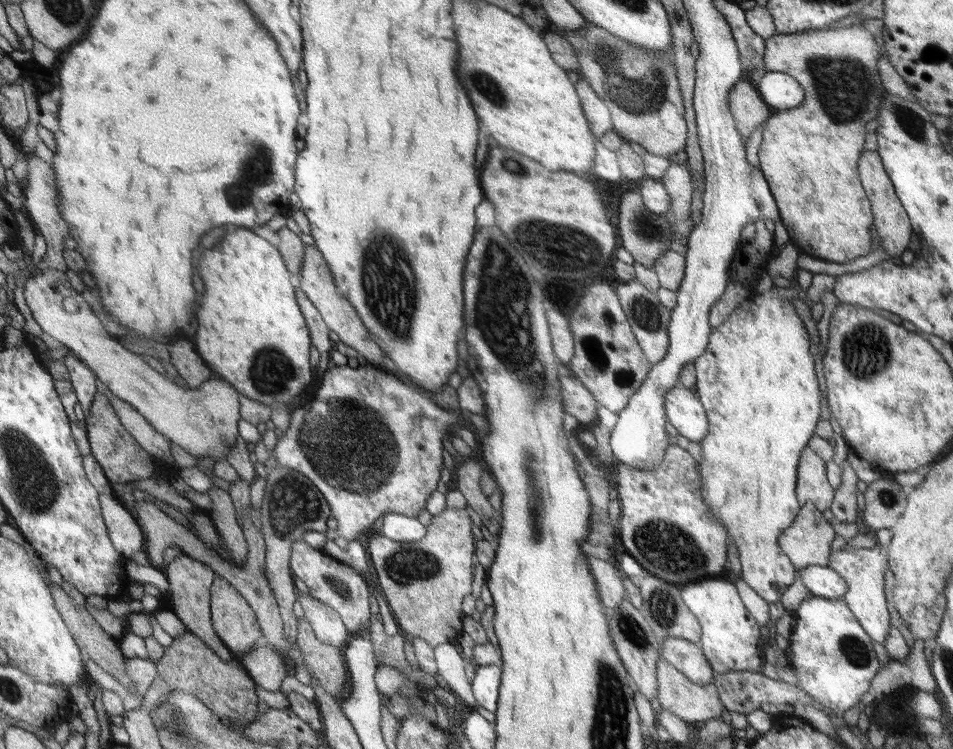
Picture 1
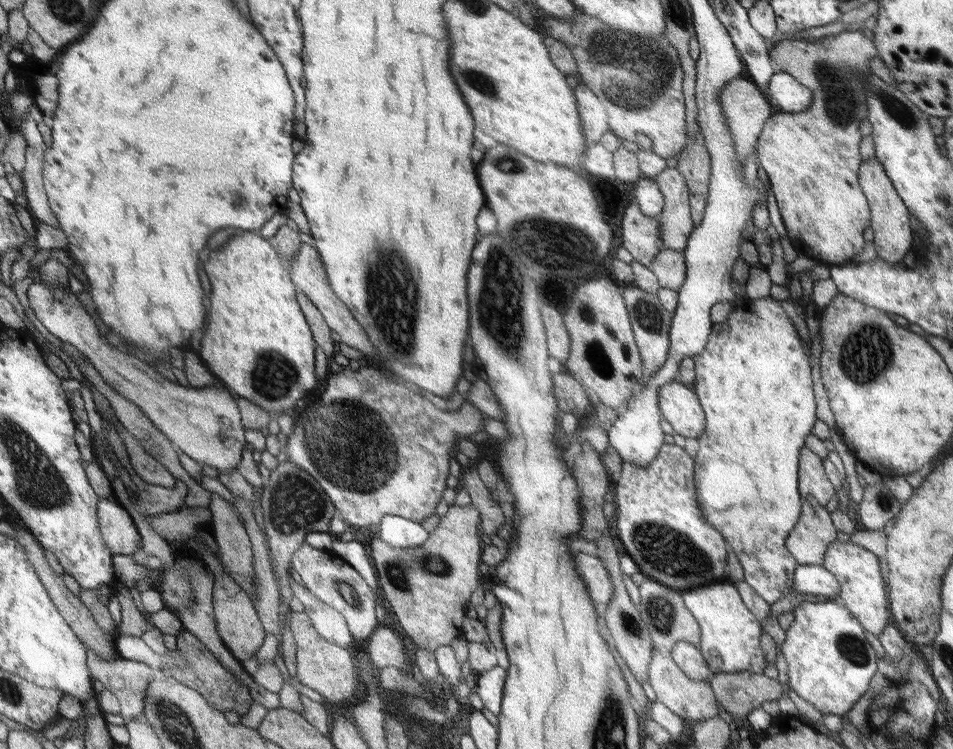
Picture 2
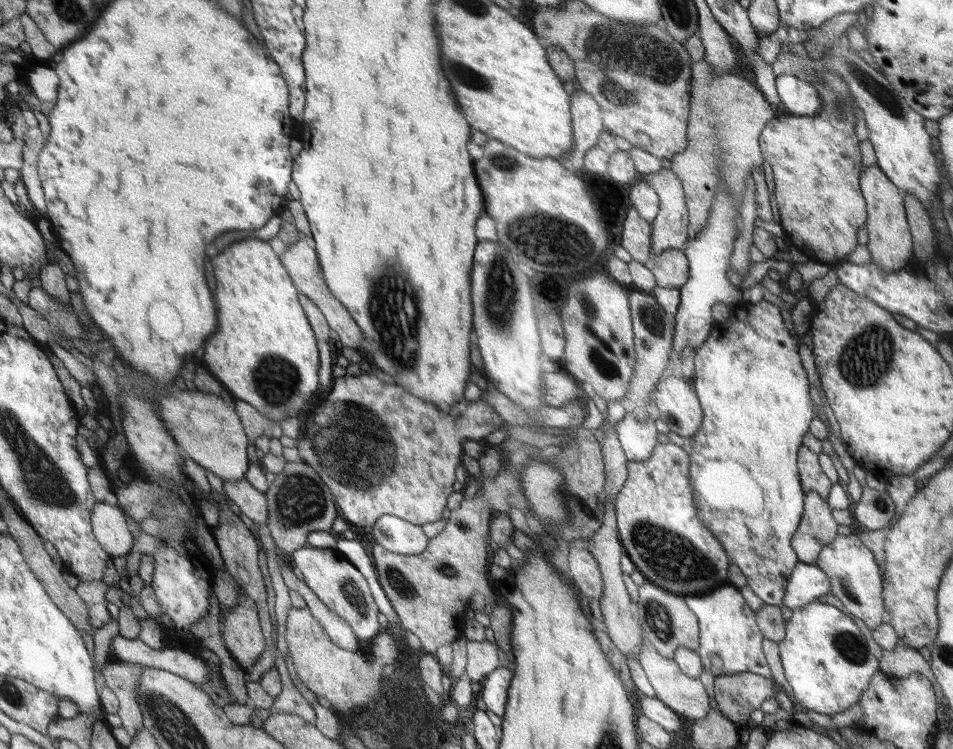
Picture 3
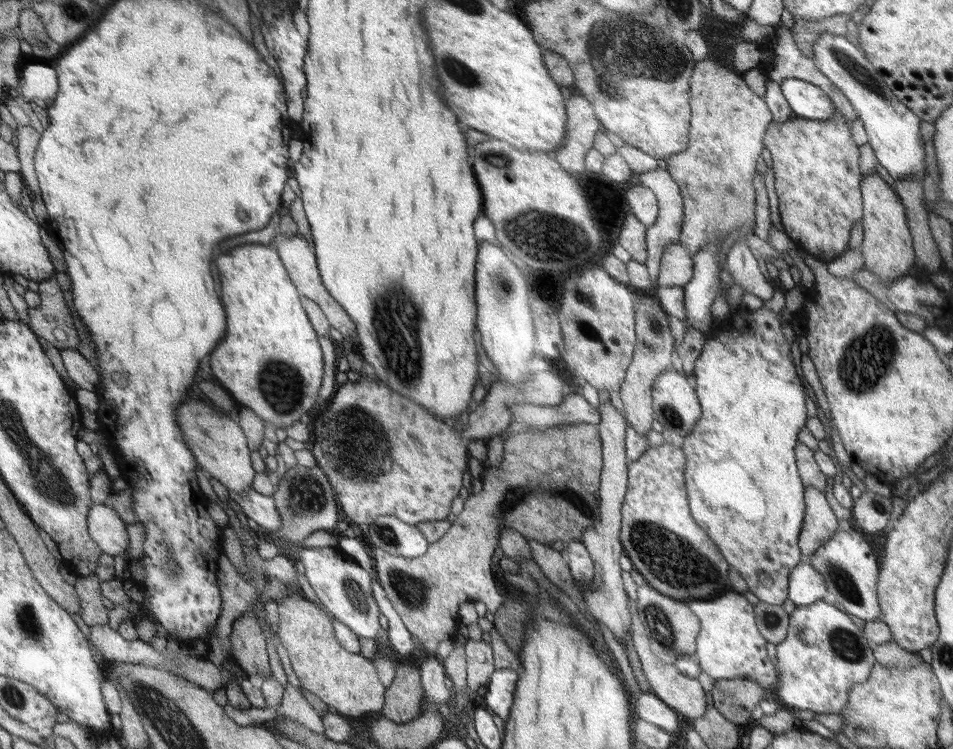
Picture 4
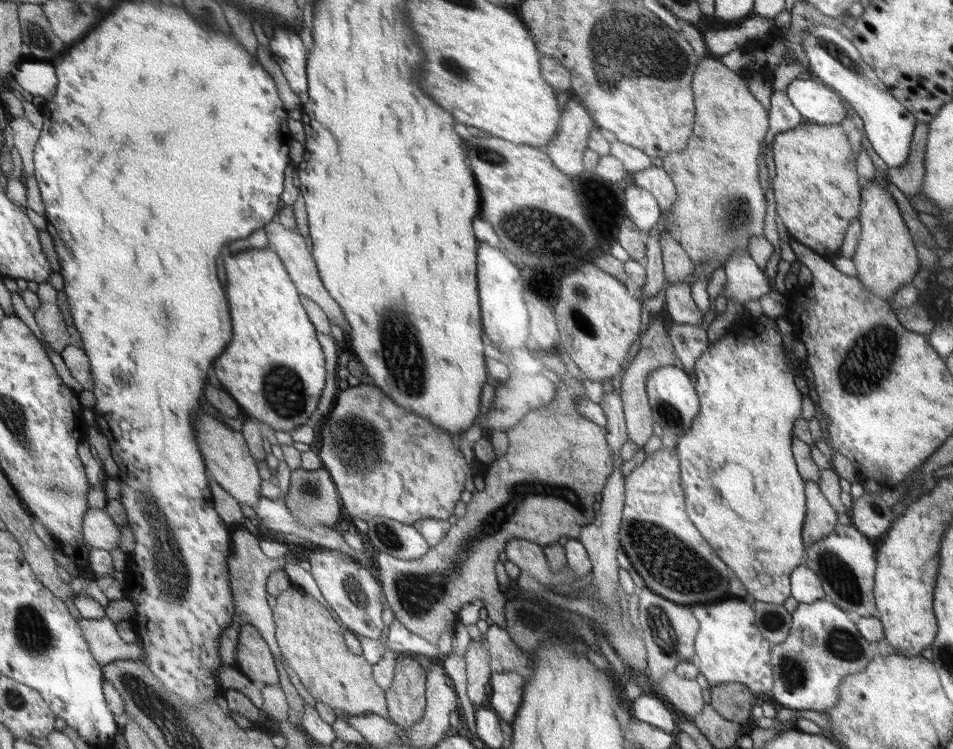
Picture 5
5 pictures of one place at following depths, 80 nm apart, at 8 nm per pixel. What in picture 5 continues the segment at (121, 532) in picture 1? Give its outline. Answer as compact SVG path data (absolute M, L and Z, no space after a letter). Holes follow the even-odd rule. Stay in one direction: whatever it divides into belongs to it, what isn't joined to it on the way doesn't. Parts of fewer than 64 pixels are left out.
M89 509L85 517L83 536L94 549L115 550L121 544L120 526L107 509Z

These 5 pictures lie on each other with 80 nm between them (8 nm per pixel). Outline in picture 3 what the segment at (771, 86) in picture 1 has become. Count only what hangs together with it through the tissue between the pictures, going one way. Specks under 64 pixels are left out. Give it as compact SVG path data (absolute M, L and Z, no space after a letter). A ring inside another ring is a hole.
M778 74L774 81L780 106L787 114L811 116L820 111L819 93L807 81L788 74Z

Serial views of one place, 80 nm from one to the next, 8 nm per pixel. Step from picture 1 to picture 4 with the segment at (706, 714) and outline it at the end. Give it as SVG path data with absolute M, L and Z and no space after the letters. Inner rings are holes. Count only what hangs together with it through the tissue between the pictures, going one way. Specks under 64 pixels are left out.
M629 599L628 607L629 617L631 618L631 632L632 644L635 652L638 656L639 662L641 663L643 673L650 686L650 690L653 695L657 696L659 700L664 701L665 704L669 705L675 712L682 715L683 718L690 721L695 718L699 718L706 709L707 700L705 700L705 692L701 689L701 685L696 679L689 679L685 676L681 676L677 672L677 667L674 663L666 663L660 661L651 652L647 635L644 631L644 626L640 623L636 614L635 601Z

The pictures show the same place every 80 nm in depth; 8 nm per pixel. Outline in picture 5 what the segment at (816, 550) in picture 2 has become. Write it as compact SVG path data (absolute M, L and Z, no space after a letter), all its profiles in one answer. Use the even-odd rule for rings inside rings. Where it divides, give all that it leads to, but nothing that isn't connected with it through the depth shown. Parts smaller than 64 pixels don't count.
M808 480L805 483L805 496L804 545L807 547L829 536L838 522L835 522L836 509L828 503L819 484Z

